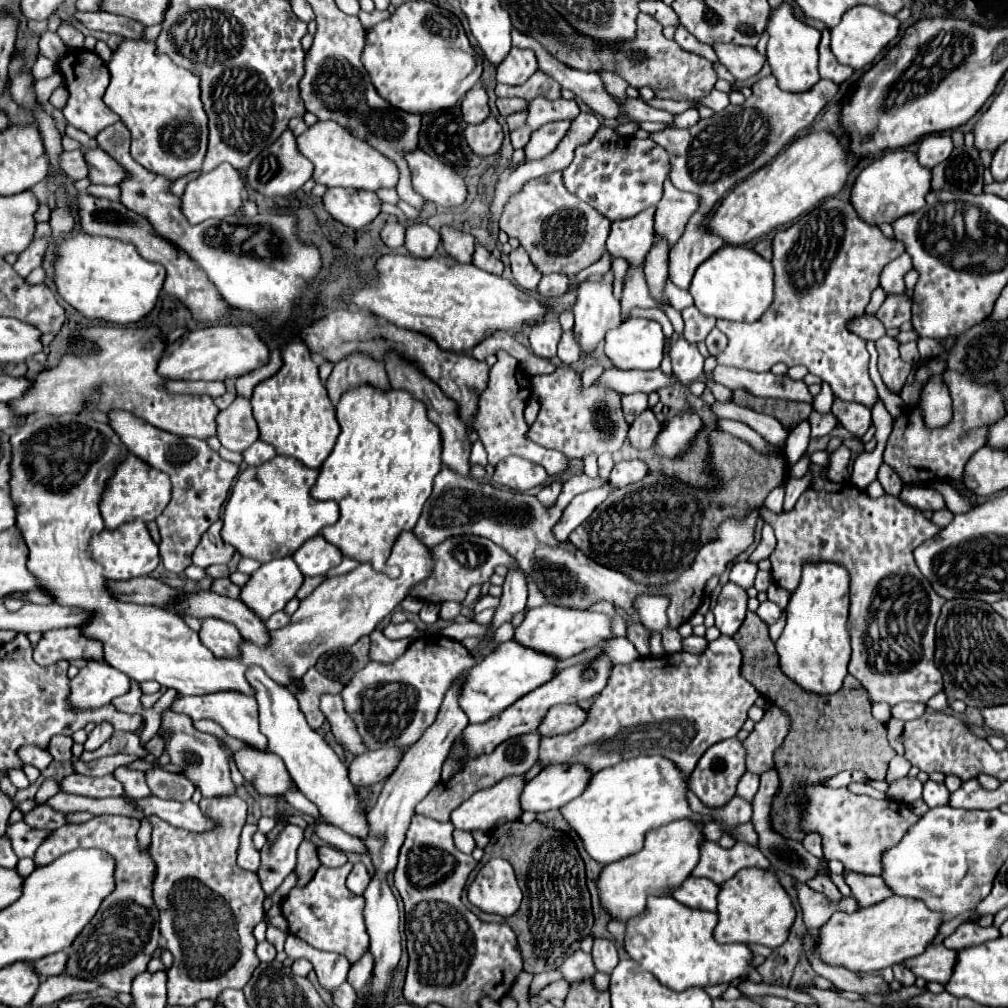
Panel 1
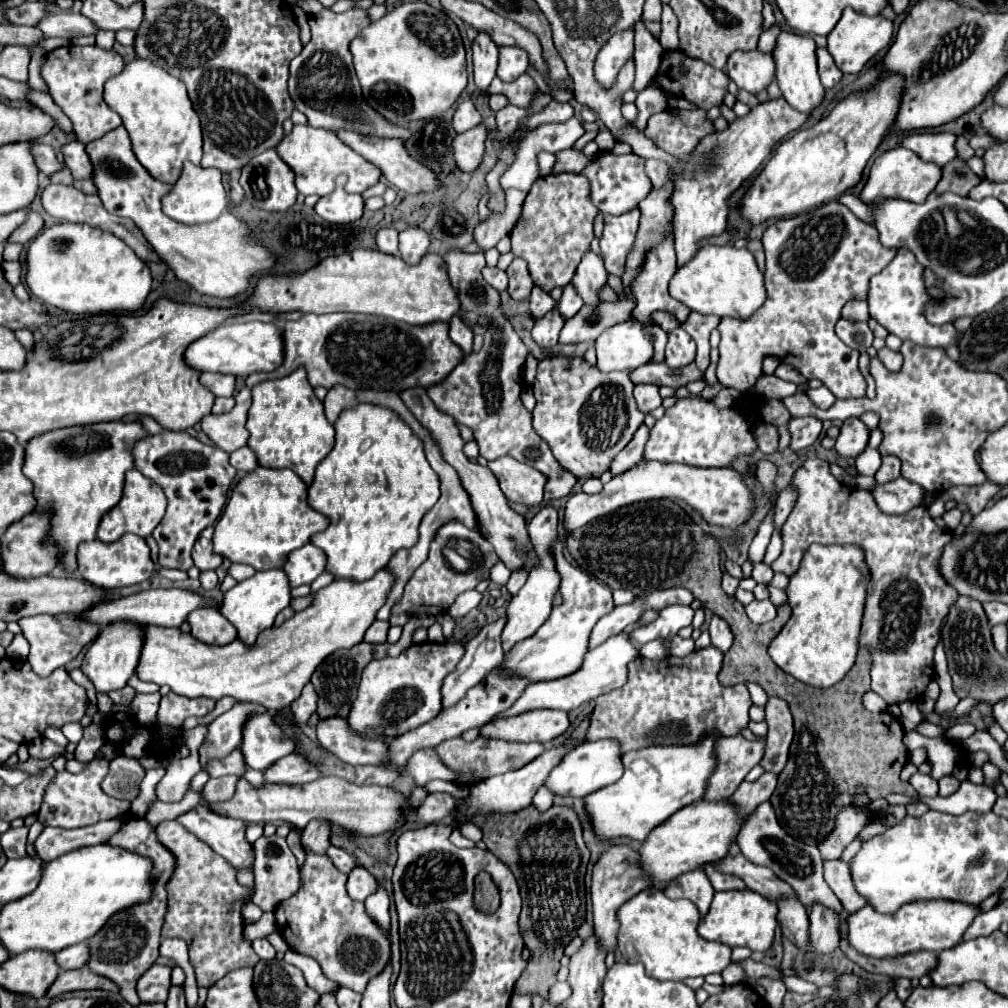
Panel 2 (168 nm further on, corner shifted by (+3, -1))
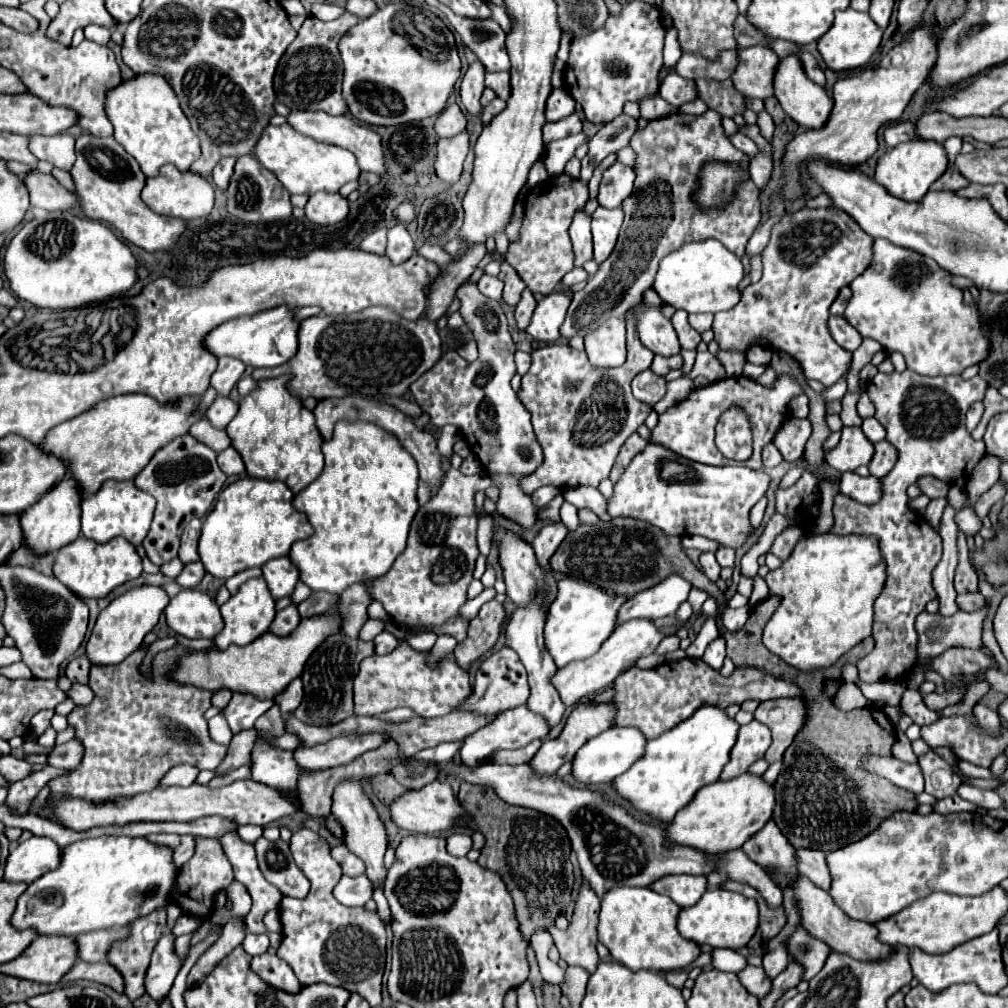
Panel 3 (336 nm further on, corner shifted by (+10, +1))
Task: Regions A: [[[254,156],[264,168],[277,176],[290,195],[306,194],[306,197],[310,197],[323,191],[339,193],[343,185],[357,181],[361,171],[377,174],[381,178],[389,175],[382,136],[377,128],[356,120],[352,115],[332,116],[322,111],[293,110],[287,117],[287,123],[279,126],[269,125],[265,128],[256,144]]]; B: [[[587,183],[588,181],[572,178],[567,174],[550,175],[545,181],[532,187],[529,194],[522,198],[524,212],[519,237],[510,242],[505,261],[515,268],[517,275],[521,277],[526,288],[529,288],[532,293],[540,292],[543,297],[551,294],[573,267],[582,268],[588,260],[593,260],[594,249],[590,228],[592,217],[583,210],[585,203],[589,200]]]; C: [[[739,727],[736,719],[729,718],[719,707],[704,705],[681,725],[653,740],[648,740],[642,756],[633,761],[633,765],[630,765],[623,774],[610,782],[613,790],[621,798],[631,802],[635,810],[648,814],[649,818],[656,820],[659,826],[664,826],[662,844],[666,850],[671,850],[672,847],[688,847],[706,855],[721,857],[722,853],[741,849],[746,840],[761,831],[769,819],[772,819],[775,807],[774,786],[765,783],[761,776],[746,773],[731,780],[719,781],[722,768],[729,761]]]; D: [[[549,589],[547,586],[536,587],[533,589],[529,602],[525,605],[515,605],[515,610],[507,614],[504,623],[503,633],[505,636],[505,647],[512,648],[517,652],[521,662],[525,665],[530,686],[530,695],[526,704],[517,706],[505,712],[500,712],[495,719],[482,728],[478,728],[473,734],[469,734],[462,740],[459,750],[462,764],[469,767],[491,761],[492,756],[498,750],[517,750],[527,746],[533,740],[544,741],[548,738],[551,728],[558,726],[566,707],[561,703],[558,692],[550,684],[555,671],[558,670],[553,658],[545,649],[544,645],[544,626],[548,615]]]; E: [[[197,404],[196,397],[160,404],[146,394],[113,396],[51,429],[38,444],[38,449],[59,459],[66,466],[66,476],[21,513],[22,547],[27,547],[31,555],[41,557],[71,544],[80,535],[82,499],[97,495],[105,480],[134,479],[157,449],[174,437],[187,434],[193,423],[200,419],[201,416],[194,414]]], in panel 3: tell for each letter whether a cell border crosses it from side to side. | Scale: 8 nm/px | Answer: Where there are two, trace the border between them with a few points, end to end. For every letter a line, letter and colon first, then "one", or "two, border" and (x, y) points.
A: two, border (287, 123), (311, 137), (344, 147), (354, 156), (356, 164), (361, 170)
B: two, border (582, 209), (580, 208), (574, 214), (568, 228), (574, 266)
C: two, border (718, 781), (703, 786), (664, 827)
D: two, border (525, 705), (539, 713), (548, 722), (550, 728)
E: two, border (65, 478), (71, 479), (77, 485), (83, 497)

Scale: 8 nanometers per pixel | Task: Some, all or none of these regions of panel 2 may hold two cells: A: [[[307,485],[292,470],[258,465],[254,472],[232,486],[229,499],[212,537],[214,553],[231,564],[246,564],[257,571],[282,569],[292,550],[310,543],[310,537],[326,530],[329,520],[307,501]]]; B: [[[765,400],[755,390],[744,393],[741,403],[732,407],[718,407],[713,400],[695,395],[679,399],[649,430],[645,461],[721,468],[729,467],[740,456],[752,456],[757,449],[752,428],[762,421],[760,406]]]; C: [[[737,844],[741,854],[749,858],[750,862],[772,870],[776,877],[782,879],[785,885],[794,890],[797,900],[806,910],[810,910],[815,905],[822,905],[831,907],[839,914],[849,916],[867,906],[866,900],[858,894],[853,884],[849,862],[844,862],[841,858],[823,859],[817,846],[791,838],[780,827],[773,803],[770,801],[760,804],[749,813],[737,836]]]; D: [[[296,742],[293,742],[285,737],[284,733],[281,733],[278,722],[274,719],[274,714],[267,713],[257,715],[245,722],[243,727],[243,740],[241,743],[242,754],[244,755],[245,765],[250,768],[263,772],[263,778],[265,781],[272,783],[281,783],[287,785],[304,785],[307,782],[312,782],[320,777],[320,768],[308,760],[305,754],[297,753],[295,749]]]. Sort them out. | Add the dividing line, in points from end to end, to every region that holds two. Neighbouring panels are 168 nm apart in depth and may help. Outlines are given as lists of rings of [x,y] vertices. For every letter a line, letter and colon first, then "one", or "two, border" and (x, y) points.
A: one
B: one
C: two, border (823, 859), (823, 879), (840, 902), (844, 913)
D: two, border (294, 750), (292, 753), (275, 761), (263, 773)

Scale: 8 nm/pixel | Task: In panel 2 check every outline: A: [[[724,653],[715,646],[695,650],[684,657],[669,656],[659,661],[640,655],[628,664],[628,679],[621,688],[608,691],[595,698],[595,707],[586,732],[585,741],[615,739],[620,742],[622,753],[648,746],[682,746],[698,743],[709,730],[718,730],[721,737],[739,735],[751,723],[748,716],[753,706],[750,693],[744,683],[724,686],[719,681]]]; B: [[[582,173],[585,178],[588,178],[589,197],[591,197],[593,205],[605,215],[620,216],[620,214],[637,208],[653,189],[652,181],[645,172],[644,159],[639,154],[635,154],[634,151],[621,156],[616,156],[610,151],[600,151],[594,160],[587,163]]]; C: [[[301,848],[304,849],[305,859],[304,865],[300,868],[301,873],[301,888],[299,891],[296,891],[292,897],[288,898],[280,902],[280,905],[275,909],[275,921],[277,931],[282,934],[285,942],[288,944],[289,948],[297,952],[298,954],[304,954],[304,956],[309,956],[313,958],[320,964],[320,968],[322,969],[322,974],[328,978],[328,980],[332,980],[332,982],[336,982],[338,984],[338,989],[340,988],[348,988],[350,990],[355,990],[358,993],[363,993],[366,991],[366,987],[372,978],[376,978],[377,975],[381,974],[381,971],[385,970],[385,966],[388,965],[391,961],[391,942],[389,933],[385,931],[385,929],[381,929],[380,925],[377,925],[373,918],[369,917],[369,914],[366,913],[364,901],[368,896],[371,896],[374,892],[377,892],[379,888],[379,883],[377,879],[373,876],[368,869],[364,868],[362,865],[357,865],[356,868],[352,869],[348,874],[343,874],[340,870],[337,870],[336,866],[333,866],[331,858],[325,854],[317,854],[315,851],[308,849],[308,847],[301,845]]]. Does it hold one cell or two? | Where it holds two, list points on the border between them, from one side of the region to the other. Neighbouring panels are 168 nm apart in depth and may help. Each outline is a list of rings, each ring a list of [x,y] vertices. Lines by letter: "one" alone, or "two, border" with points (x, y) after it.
A: one
B: one
C: two, border (347, 874), (345, 881), (346, 892), (354, 900), (362, 902)

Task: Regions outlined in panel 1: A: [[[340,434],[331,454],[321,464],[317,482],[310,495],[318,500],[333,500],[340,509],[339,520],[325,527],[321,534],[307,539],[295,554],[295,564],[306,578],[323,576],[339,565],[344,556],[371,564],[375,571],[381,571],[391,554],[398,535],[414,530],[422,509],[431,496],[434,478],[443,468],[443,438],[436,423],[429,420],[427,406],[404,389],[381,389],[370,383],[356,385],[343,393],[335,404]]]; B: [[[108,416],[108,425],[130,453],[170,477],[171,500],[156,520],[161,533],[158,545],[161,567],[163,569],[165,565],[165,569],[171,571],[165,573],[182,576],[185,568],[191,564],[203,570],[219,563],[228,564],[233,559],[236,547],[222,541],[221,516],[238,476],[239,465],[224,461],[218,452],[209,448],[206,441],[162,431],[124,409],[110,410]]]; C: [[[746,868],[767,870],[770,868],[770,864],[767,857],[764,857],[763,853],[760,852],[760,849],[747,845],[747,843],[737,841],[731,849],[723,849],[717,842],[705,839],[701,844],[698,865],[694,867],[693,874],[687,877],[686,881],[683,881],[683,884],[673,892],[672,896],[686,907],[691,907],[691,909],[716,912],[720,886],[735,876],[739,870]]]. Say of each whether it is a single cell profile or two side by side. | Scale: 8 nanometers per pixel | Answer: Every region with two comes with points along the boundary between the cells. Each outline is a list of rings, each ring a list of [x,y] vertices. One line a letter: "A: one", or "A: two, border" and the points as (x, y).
A: two, border (319, 534), (331, 542), (344, 555)
B: two, border (220, 519), (216, 520), (200, 536), (200, 540), (191, 555), (192, 563)
C: two, border (693, 875), (710, 878), (719, 886)

